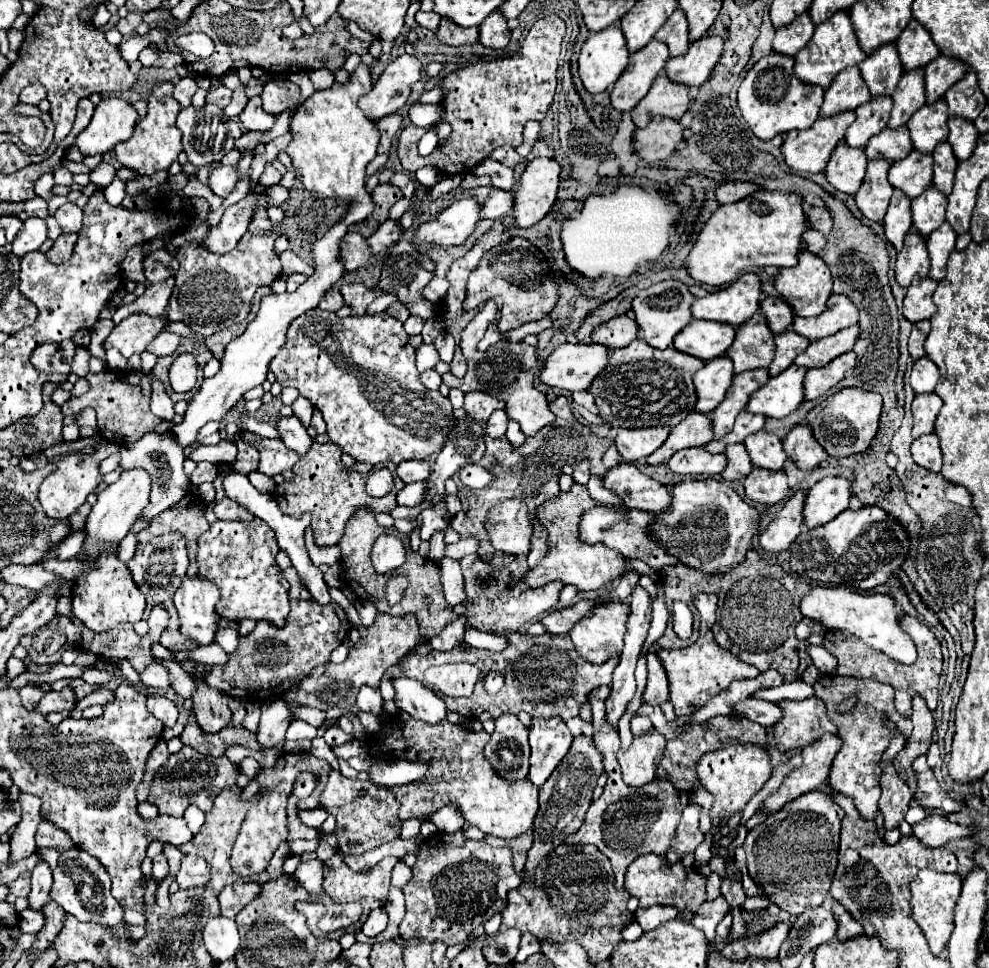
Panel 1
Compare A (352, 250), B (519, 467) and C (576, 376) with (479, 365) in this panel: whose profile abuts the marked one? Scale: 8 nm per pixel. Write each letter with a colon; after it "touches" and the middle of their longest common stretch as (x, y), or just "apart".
A: apart
B: touches (548, 424)
C: touches (537, 371)

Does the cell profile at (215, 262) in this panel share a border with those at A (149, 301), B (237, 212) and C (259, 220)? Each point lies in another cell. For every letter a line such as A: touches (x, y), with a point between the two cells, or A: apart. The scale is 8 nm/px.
A: touches (170, 296)
B: touches (224, 252)
C: touches (264, 230)

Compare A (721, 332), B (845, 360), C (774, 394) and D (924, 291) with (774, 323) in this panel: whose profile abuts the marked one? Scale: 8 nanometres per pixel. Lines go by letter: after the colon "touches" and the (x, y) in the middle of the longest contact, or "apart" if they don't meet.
A: apart
B: apart
C: apart
D: apart

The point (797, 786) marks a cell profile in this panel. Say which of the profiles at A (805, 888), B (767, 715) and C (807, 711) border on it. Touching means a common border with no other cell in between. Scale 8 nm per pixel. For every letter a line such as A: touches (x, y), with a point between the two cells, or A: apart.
A: touches (795, 798)
B: apart
C: touches (819, 739)

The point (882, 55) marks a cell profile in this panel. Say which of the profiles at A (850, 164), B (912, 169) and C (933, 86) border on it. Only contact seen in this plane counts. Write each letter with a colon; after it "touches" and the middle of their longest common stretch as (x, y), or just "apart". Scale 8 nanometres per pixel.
A: apart
B: apart
C: apart

